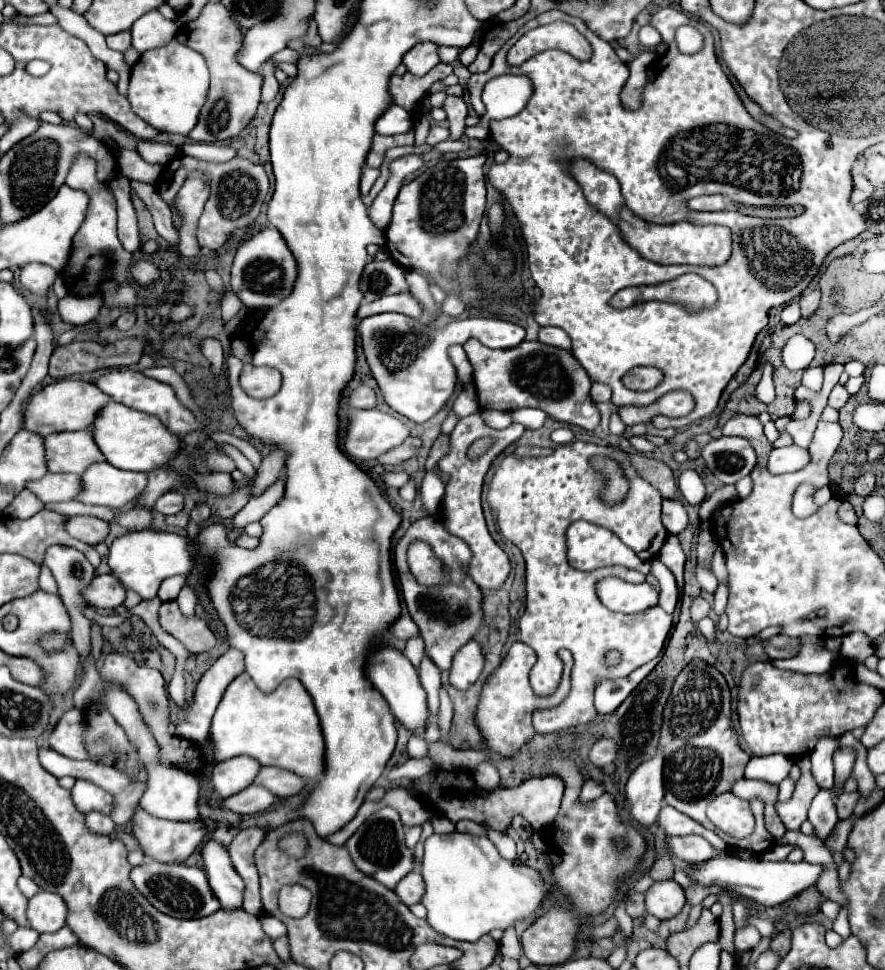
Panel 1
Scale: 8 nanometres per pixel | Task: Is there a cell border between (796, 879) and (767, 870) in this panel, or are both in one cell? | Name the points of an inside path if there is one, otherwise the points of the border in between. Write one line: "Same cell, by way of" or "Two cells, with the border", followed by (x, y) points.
Same cell, by way of (782, 876)

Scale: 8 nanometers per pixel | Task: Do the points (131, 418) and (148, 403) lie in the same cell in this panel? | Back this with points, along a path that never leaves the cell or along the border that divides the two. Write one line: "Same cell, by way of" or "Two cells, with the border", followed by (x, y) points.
Two cells, with the border (114, 400), (117, 403), (131, 407), (131, 409), (137, 409), (137, 411), (142, 411), (149, 415), (156, 415), (171, 433), (182, 437)

